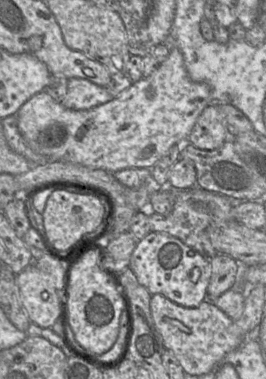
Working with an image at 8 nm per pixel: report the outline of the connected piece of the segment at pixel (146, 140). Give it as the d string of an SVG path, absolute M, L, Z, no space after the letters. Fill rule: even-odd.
M172 46L168 58L149 77L134 82L109 102L88 110L71 110L41 91L27 100L17 111L18 127L26 144L48 161L64 161L108 172L127 168L149 168L169 149L192 131L202 111L212 100L210 87L193 81L187 72L179 48Z

